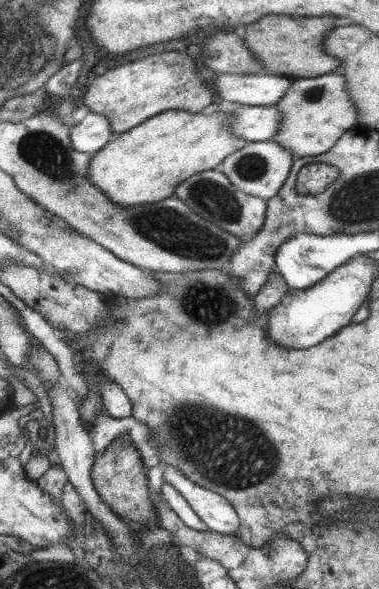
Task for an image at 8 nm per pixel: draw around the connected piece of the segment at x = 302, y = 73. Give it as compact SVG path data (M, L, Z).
M262 16L258 22L246 26L242 41L248 54L263 66L264 72L270 71L289 79L322 76L341 66L338 59L322 52L324 38L332 30L332 22L332 16L296 20L290 20L286 16Z

